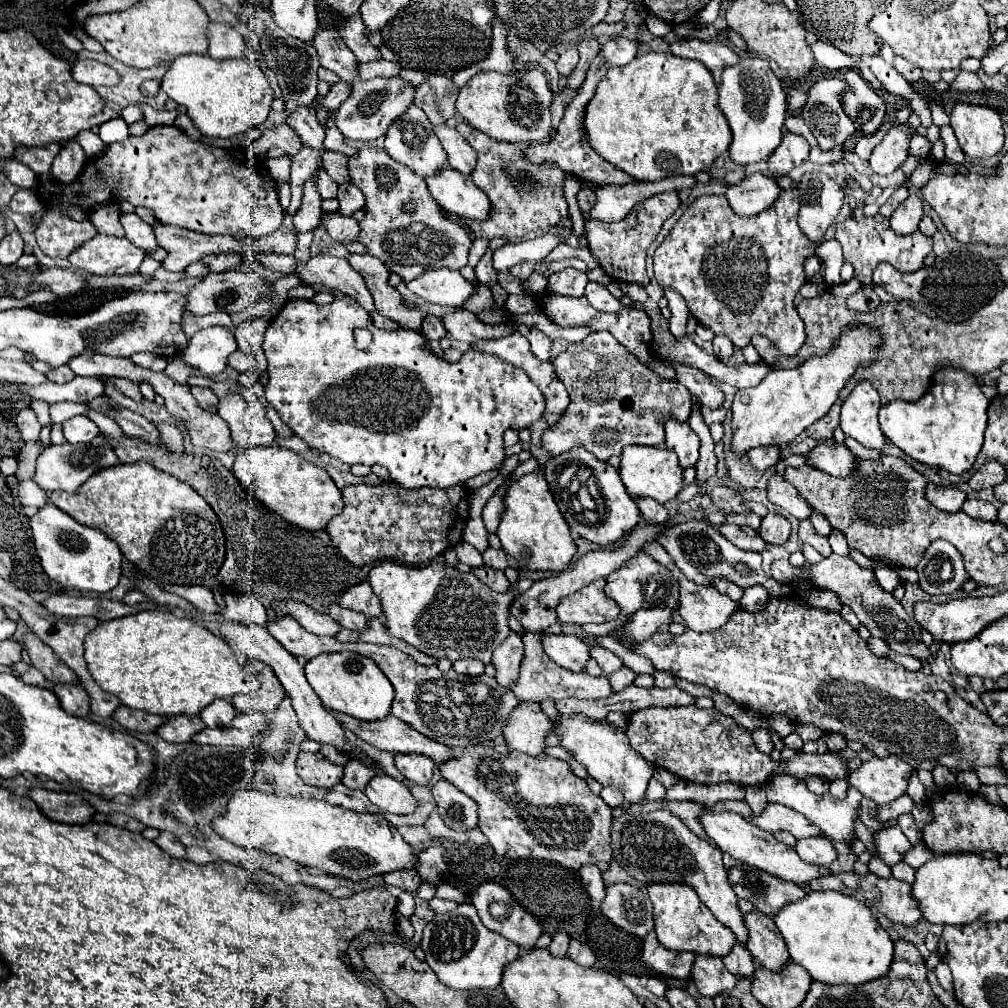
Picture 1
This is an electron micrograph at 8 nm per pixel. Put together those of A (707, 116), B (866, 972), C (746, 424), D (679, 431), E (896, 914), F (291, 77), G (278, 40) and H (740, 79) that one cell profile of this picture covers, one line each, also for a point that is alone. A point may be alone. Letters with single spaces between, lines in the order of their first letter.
A
B
C
D
E
F G
H

